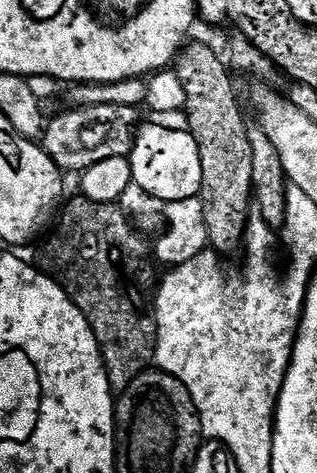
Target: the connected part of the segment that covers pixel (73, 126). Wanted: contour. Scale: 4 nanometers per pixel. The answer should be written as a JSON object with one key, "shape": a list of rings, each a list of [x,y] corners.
{"shape":[[[105,103],[104,105],[81,105],[64,115],[58,115],[45,124],[40,145],[52,157],[52,161],[63,173],[81,173],[92,165],[100,165],[100,161],[108,161],[112,157],[127,158],[134,150],[134,137],[139,130],[138,107]]]}

